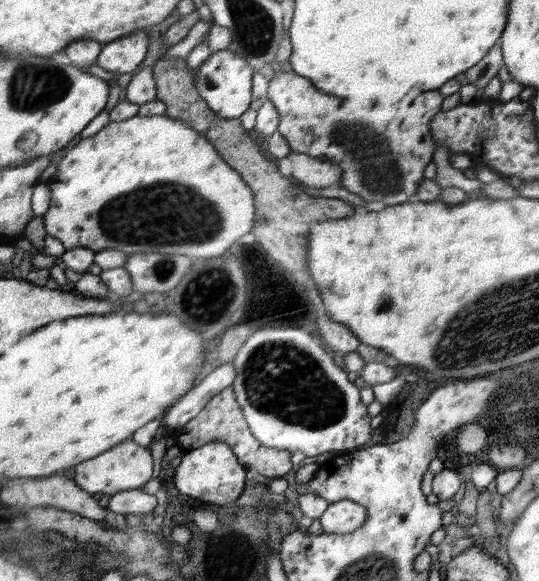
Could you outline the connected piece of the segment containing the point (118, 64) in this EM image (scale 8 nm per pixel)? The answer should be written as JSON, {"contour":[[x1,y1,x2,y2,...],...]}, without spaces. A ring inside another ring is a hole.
{"contour":[[141,28,115,41,105,43,96,64,100,68,118,74,136,70,146,58,148,37,148,29]]}

